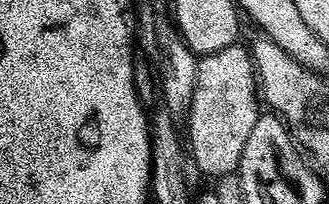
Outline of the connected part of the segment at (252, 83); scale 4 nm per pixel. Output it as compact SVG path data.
M241 46L224 47L210 55L200 56L197 61L199 77L195 81L195 97L187 116L187 151L192 166L194 163L203 174L212 177L236 172L243 157L243 145L247 145L247 136L251 129L255 129L259 114L257 68L253 65L250 48Z

